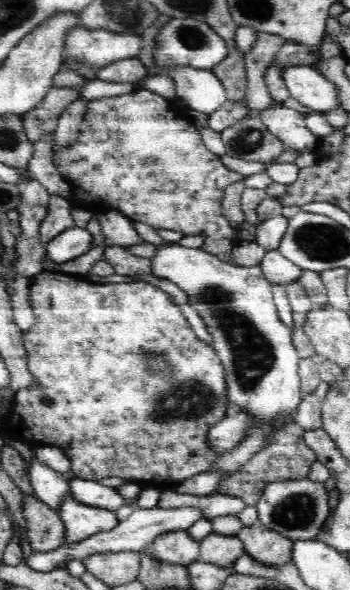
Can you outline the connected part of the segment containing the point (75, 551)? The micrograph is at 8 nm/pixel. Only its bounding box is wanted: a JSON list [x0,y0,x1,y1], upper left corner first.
[22,506,204,572]

